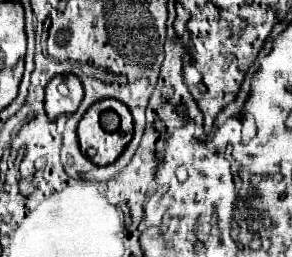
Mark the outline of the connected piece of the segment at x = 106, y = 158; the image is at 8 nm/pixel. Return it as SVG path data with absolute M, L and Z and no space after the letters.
M112 98L96 102L78 124L80 150L96 166L112 164L128 146L128 142L132 140L132 134L134 134L134 126L132 126L132 114L130 114L128 106L122 102L114 102Z

